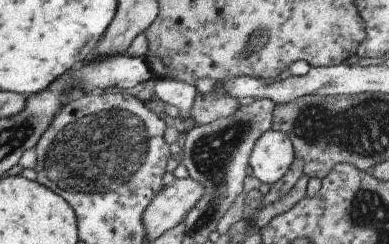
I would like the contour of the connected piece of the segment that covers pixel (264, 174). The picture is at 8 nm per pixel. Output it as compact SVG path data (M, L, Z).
M267 129L255 141L248 156L248 165L257 180L273 184L288 171L293 157L289 138L281 131Z

